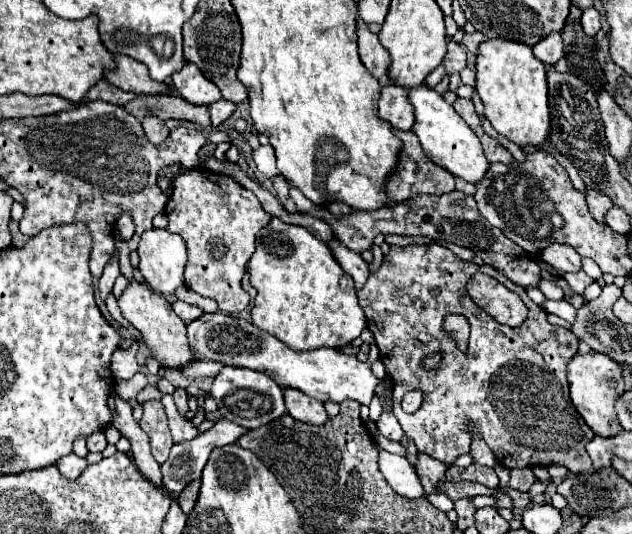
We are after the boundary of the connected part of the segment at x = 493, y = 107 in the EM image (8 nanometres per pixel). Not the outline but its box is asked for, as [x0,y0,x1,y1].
[476,39,550,145]

